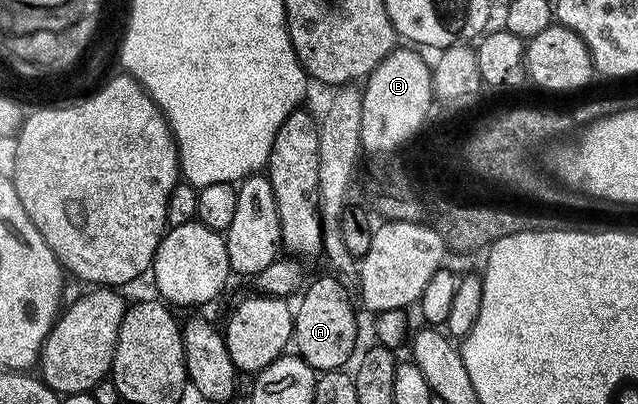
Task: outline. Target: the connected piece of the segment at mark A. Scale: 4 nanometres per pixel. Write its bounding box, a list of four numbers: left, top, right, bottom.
[293,276,358,372]

